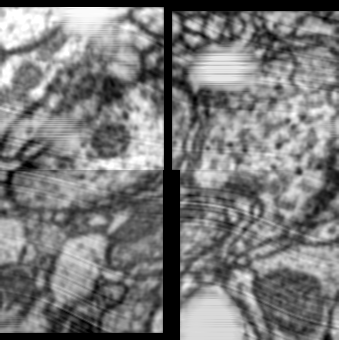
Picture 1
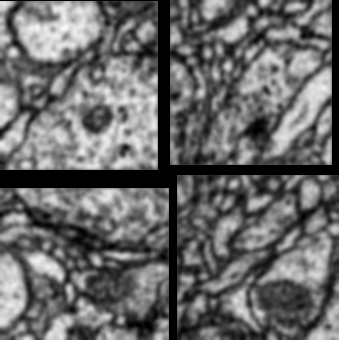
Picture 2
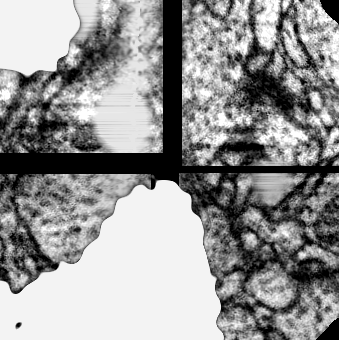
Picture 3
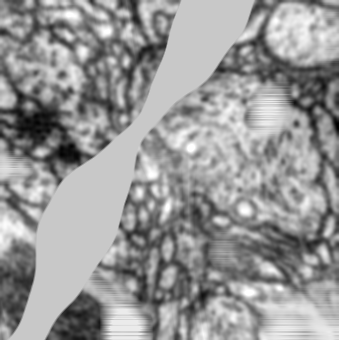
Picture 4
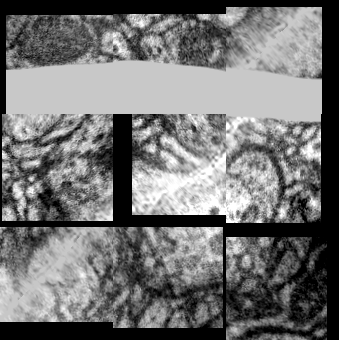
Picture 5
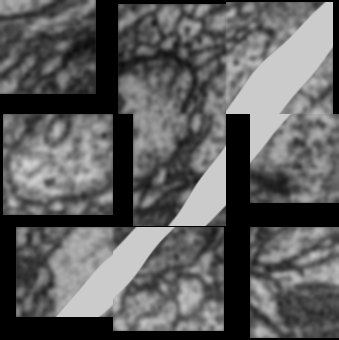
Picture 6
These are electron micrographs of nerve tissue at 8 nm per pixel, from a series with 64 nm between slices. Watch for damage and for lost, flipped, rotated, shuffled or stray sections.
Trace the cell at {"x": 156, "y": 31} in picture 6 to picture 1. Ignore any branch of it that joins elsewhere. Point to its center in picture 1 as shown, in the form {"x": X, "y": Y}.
{"x": 132, "y": 34}

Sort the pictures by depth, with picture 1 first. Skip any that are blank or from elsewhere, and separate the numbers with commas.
1, 6, 5, 3, 4, 2

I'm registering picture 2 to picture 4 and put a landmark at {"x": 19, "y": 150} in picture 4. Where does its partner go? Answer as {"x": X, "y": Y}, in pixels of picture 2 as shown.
{"x": 295, "y": 182}

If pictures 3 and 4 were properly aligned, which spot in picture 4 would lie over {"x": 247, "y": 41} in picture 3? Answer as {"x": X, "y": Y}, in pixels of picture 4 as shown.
{"x": 15, "y": 83}

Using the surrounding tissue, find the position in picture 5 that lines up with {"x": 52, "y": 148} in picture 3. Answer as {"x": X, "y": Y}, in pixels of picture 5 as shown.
{"x": 242, "y": 273}

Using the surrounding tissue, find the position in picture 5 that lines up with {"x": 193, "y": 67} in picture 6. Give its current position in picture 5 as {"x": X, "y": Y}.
{"x": 142, "y": 285}

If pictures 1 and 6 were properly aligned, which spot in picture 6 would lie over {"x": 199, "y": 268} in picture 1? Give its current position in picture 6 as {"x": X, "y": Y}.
{"x": 195, "y": 271}

